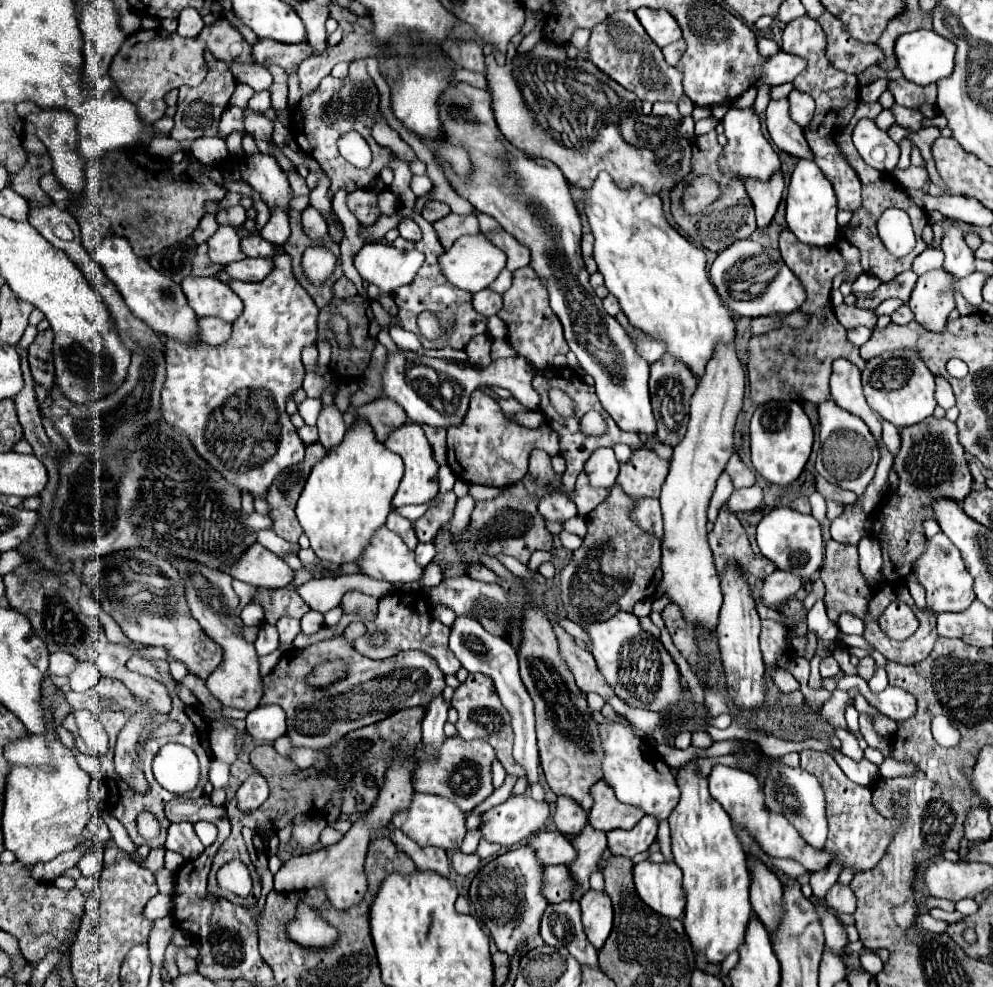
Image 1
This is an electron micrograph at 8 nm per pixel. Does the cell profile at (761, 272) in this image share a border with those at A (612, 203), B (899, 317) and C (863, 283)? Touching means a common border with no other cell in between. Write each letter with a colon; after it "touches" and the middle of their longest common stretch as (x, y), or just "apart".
A: touches (719, 294)
B: apart
C: apart

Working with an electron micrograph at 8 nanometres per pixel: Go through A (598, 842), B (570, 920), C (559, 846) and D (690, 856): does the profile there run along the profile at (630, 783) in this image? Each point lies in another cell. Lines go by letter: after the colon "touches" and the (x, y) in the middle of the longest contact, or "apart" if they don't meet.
A: apart
B: apart
C: apart
D: touches (679, 794)

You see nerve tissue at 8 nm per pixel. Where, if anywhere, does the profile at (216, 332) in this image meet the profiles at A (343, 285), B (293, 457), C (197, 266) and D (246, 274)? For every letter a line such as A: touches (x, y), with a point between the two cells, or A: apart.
A: apart
B: touches (218, 344)
C: apart
D: apart

